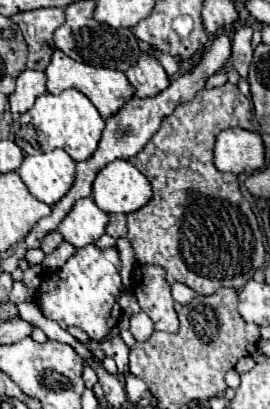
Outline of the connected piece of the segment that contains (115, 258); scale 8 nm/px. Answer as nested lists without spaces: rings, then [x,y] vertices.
[[[91,244],[85,248],[77,248],[77,252],[59,270],[43,276],[37,290],[37,302],[43,316],[55,320],[63,330],[71,326],[81,328],[89,334],[91,340],[105,338],[121,318],[119,296],[123,292],[123,286],[119,272],[121,258],[115,246],[97,248]]]

